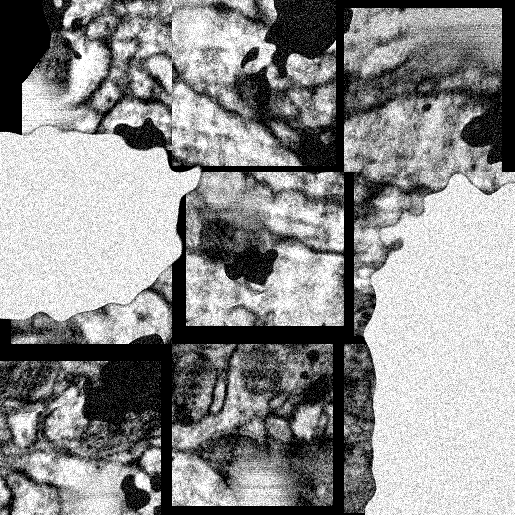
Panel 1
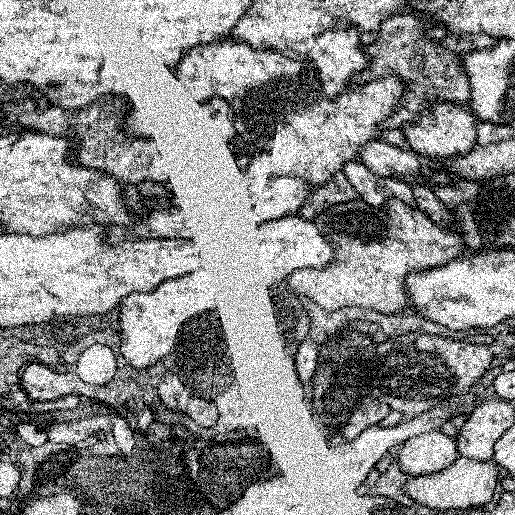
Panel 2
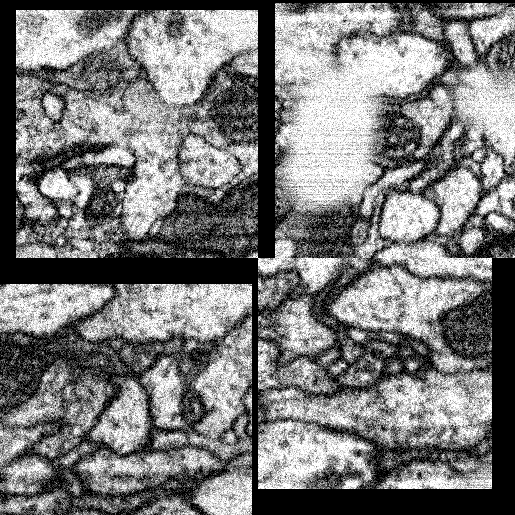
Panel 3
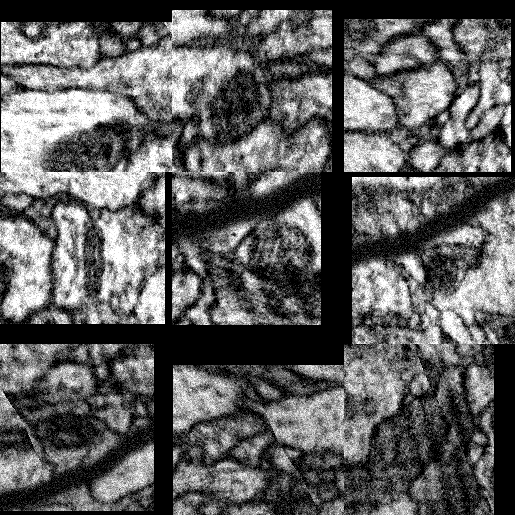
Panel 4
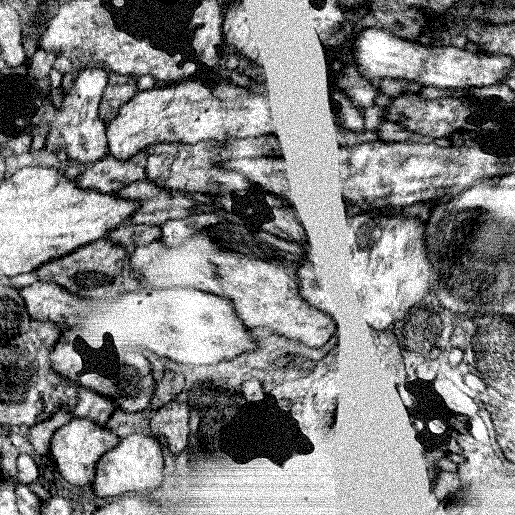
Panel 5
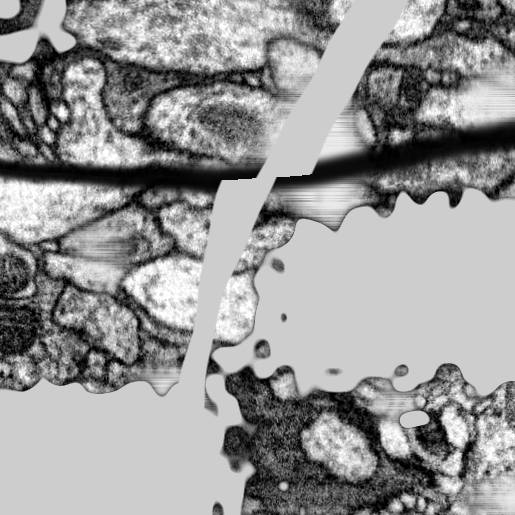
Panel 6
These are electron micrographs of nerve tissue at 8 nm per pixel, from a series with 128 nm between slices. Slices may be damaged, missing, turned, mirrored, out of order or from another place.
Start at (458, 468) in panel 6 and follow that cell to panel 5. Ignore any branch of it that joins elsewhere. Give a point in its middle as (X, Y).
(478, 431)

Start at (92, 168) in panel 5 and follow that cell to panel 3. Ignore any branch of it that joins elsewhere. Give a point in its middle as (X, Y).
(167, 441)

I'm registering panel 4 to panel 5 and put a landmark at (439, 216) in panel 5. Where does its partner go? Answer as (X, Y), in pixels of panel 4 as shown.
(119, 129)

